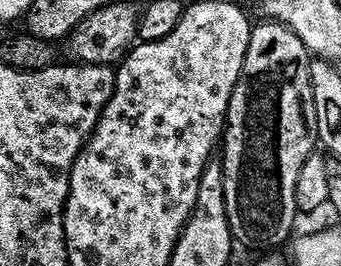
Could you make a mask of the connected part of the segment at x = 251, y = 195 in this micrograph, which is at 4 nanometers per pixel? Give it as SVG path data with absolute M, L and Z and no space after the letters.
M258 21L252 24L247 41L247 53L243 57L243 69L241 76L237 78L235 89L231 93L229 107L225 111L225 130L223 132L223 147L225 143L225 156L219 159L223 169L223 193L225 194L225 204L227 205L227 221L233 234L234 240L245 247L265 247L261 249L277 249L285 238L288 240L294 234L293 218L299 215L297 202L295 201L295 181L299 181L299 169L303 169L303 161L314 154L317 143L317 118L315 117L315 101L313 100L313 82L309 72L311 54L305 47L300 37L287 25L274 21Z

